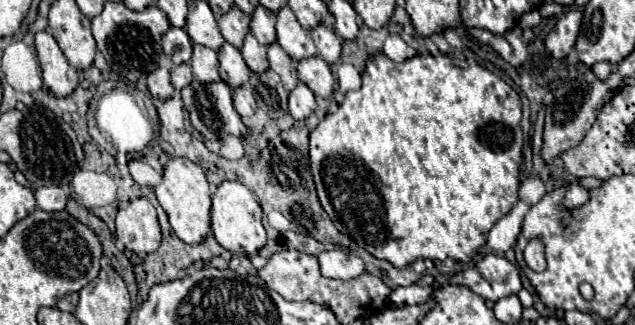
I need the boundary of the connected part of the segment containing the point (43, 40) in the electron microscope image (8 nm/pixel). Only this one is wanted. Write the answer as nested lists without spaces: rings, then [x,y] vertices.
[[[50,31],[36,33],[36,51],[42,67],[44,91],[54,97],[68,97],[78,87],[78,71],[68,63]]]

